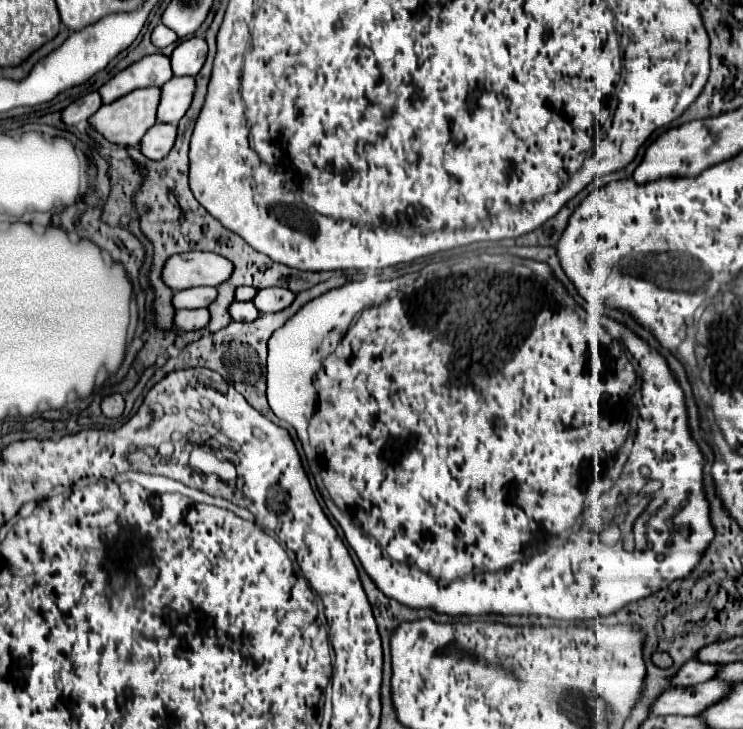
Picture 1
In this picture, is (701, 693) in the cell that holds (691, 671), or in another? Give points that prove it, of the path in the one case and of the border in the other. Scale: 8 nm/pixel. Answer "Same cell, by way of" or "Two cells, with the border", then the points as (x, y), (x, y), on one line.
Two cells, with the border (669, 687), (695, 686), (696, 684), (701, 684), (702, 682), (707, 682), (708, 680), (713, 680), (716, 678)

